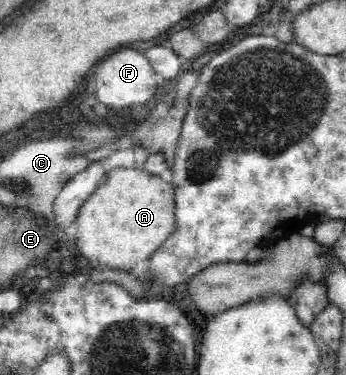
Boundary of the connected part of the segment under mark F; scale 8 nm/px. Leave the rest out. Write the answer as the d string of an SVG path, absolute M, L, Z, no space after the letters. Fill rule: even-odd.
M134 49L118 51L116 55L102 61L100 67L96 69L96 75L94 75L96 97L100 103L104 103L106 108L114 111L122 111L127 108L146 109L159 94L156 91L158 87L154 83L154 74L155 71L148 59L142 57L138 51L134 51Z

